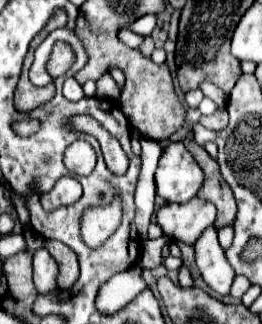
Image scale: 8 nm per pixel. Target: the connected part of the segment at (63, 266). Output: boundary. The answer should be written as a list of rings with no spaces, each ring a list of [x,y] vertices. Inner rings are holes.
[[[45,240],[43,248],[47,248],[59,264],[59,276],[57,276],[59,288],[71,288],[77,282],[77,276],[79,276],[77,254],[69,246],[65,246],[57,240]]]

